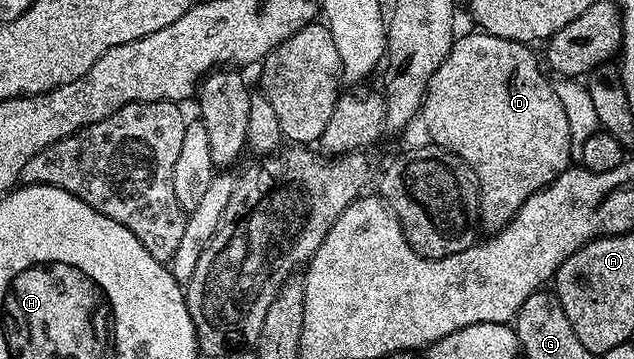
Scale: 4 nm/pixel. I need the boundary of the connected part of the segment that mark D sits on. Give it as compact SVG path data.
M480 31L472 32L467 34L466 37L458 36L454 40L447 59L443 59L443 63L439 63L435 75L431 75L431 83L425 92L425 104L421 107L420 116L423 118L423 121L425 117L425 129L429 132L428 140L432 144L438 145L441 149L446 149L455 155L459 155L459 159L463 159L471 167L471 171L475 171L477 188L481 191L480 224L484 228L486 225L487 228L491 229L489 231L500 231L513 220L513 216L519 211L519 207L523 207L523 203L532 193L537 193L540 189L544 189L564 169L570 168L571 161L569 161L569 152L574 152L575 146L571 139L571 127L567 127L567 111L563 111L563 103L559 103L559 95L557 94L554 82L552 80L549 82L545 78L546 70L543 68L538 54L536 57L529 50L532 48L524 41L499 39L495 35Z

